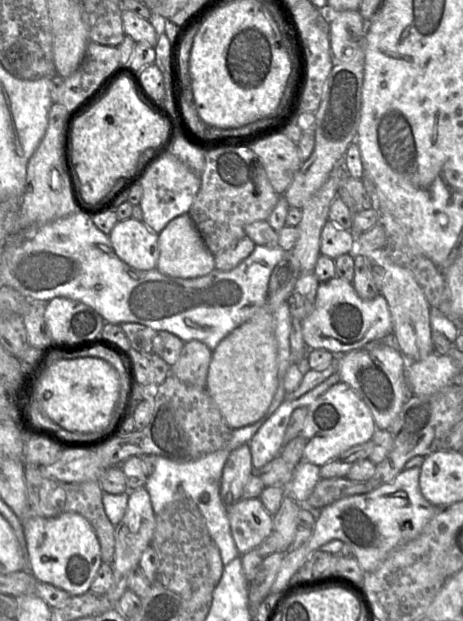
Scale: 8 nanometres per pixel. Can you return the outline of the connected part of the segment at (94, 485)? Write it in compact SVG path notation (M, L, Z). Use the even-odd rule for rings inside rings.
M24 463L24 465L29 516L52 518L67 512L74 512L82 515L91 524L97 536L100 545L102 562L111 564L115 553L115 526L110 522L104 510L102 502L102 496L104 492L101 489L99 483L96 481L87 481L82 483L65 483L47 475L43 475L39 466L47 465L32 465L31 463Z

